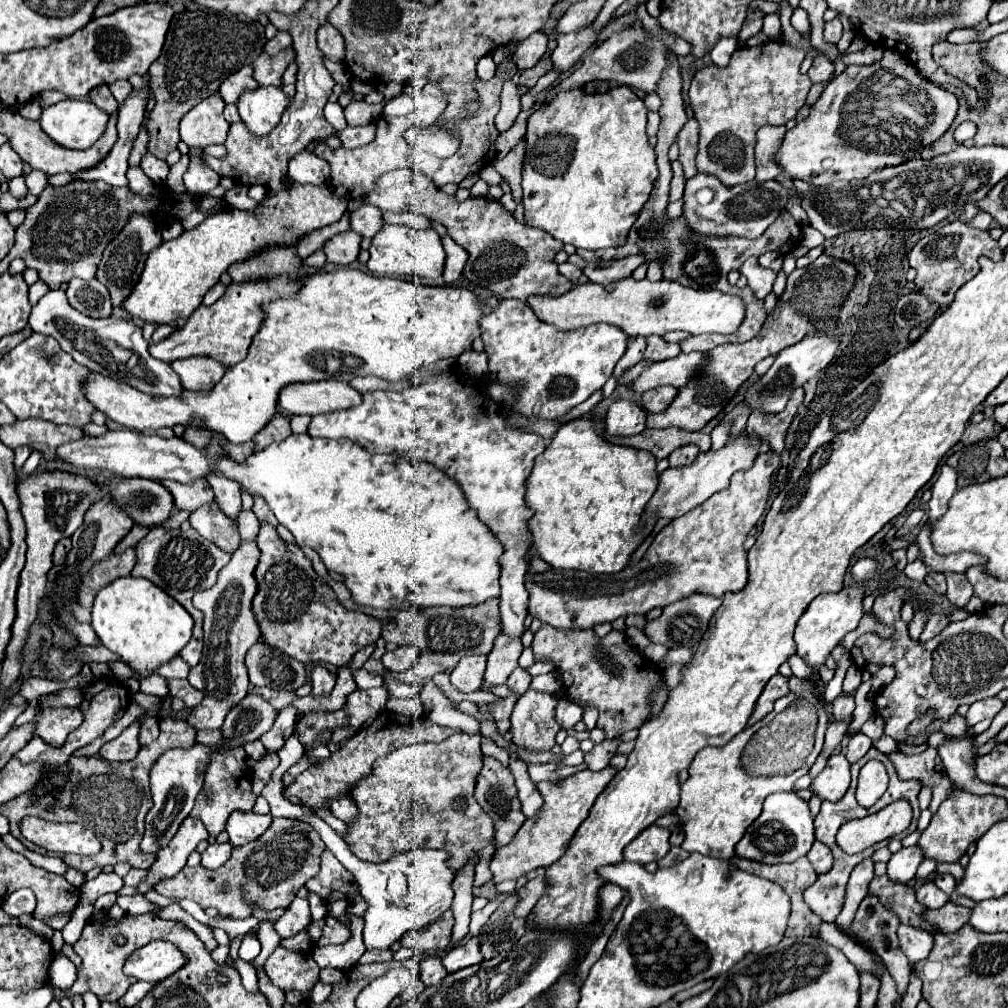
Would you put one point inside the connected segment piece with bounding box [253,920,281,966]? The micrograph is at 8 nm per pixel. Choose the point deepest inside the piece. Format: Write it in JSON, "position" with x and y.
{"position":[269,939]}

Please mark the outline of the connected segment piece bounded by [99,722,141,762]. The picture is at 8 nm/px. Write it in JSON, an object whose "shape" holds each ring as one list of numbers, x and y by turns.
{"shape":[[135,722,131,724,127,730,121,732,121,736,117,736,115,740,107,742,101,746,99,754,109,760,109,762,127,762,131,760,133,756,137,756,139,752,139,744,137,744,137,736,139,736,139,726,141,722]]}

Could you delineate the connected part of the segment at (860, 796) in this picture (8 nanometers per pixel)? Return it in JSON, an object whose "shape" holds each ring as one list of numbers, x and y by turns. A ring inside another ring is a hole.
{"shape":[[867,762,859,774,857,786,857,802,865,808,873,806,883,794,883,784,887,784,887,774,883,772,881,762]]}

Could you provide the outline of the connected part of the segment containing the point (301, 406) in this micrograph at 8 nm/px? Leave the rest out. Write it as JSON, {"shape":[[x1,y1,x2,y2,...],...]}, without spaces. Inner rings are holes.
{"shape":[[321,380,321,382,299,382,287,384,281,388,277,404,289,414,325,414,335,410,345,410,357,406,361,402,361,394,337,380]]}

